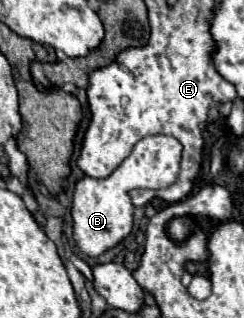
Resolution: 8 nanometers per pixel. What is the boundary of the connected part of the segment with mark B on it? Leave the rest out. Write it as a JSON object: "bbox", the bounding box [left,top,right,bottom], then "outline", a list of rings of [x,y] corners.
{"bbox":[72,134,182,256],"outline":[[[156,134],[142,138],[132,154],[104,180],[96,180],[86,176],[76,184],[74,202],[72,202],[72,220],[74,220],[74,240],[84,256],[100,256],[106,250],[114,248],[122,242],[132,230],[132,212],[134,206],[130,202],[128,192],[132,188],[152,188],[154,174],[150,166],[160,166],[160,172],[166,172],[166,186],[172,186],[180,174],[180,158],[182,144],[168,134]]]}

